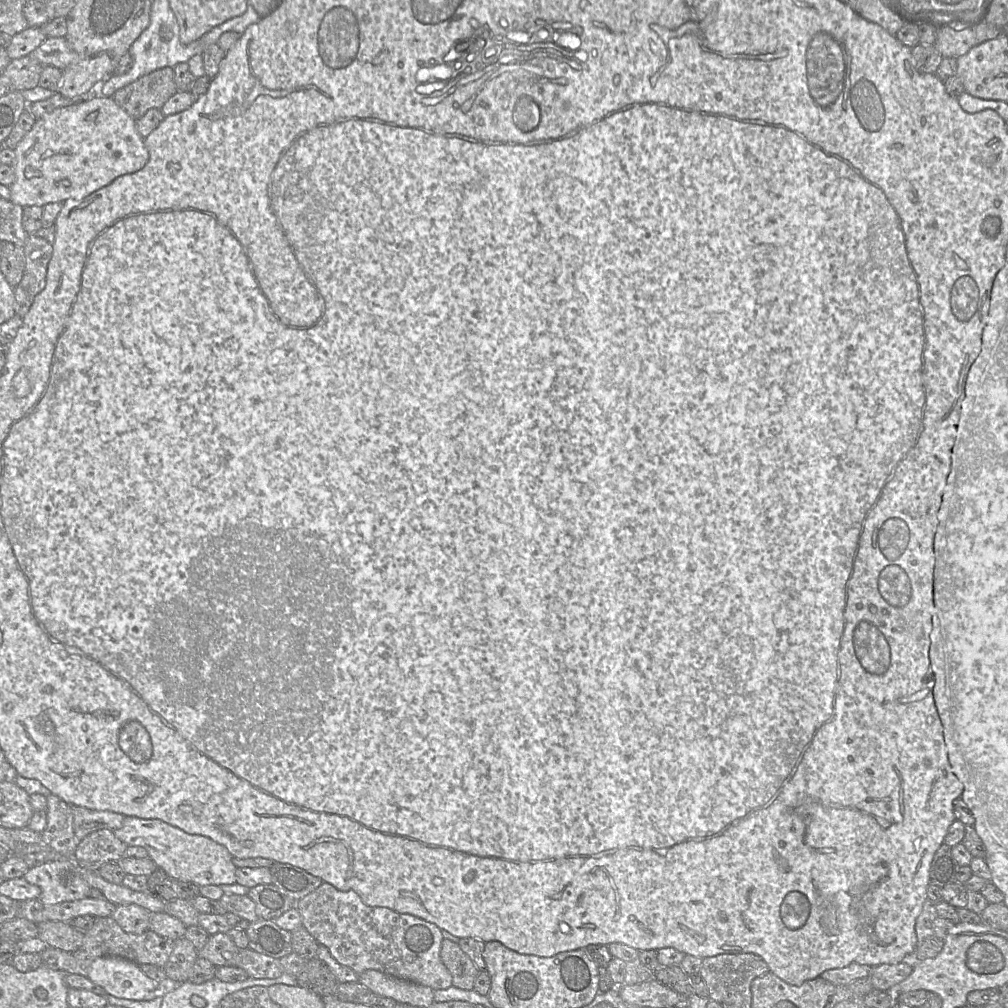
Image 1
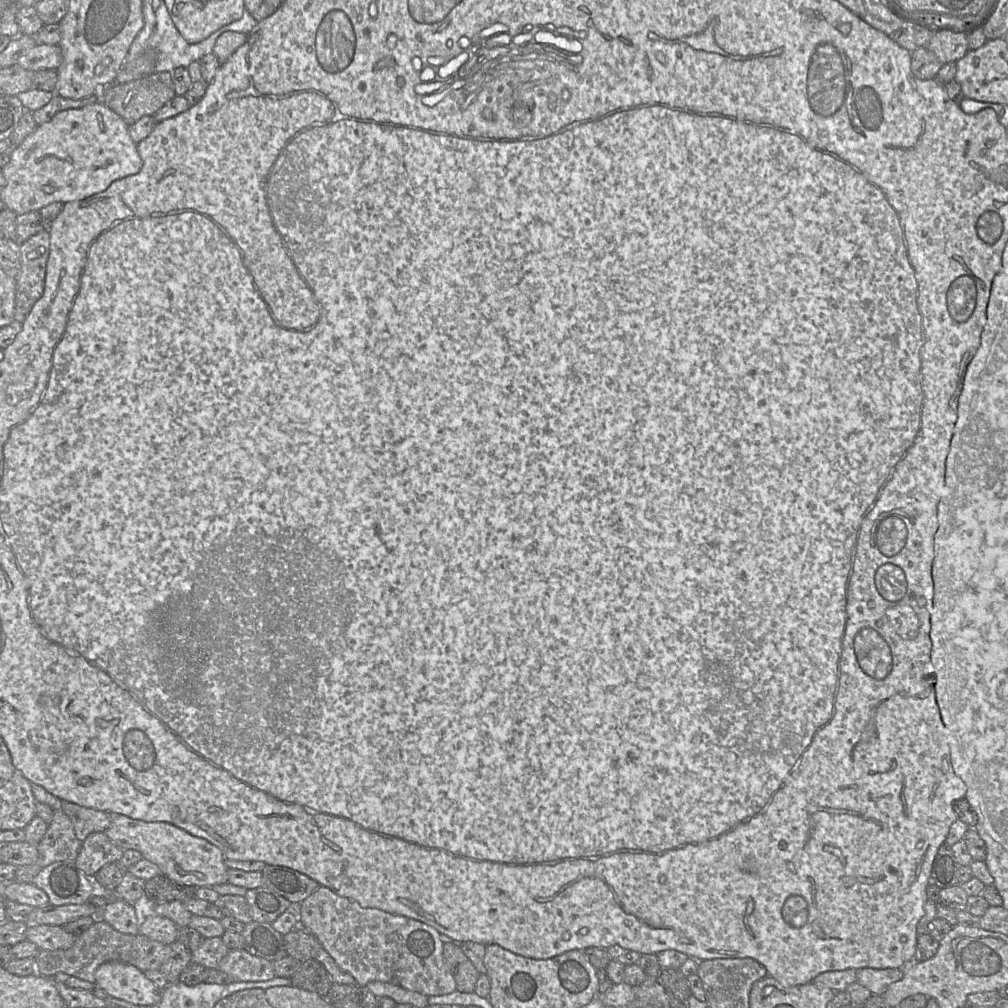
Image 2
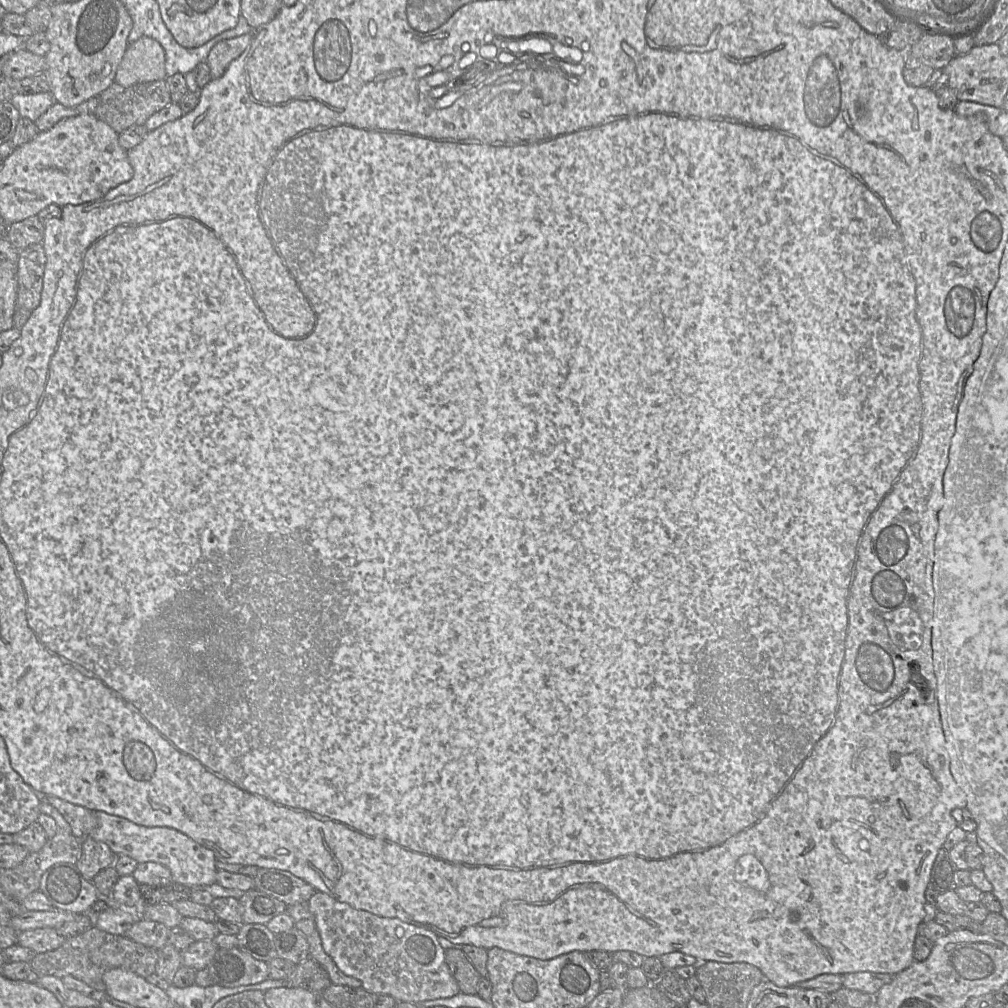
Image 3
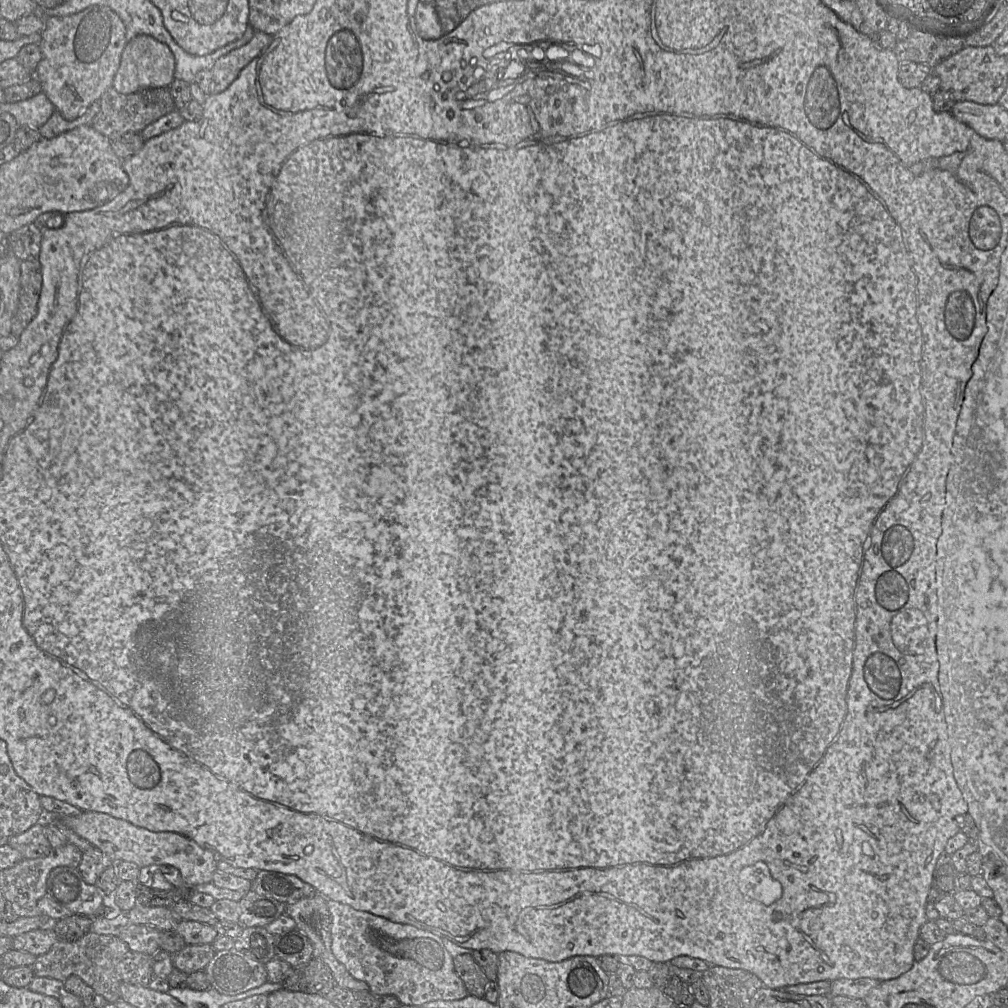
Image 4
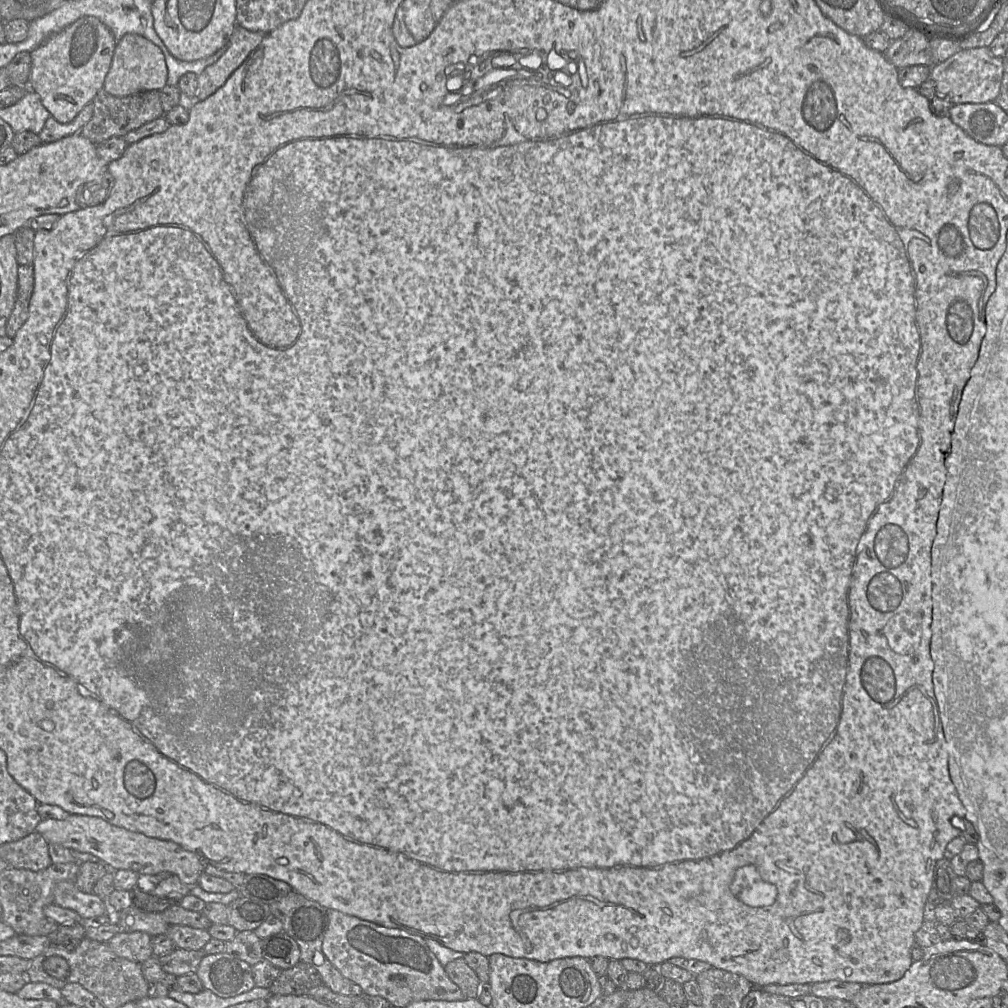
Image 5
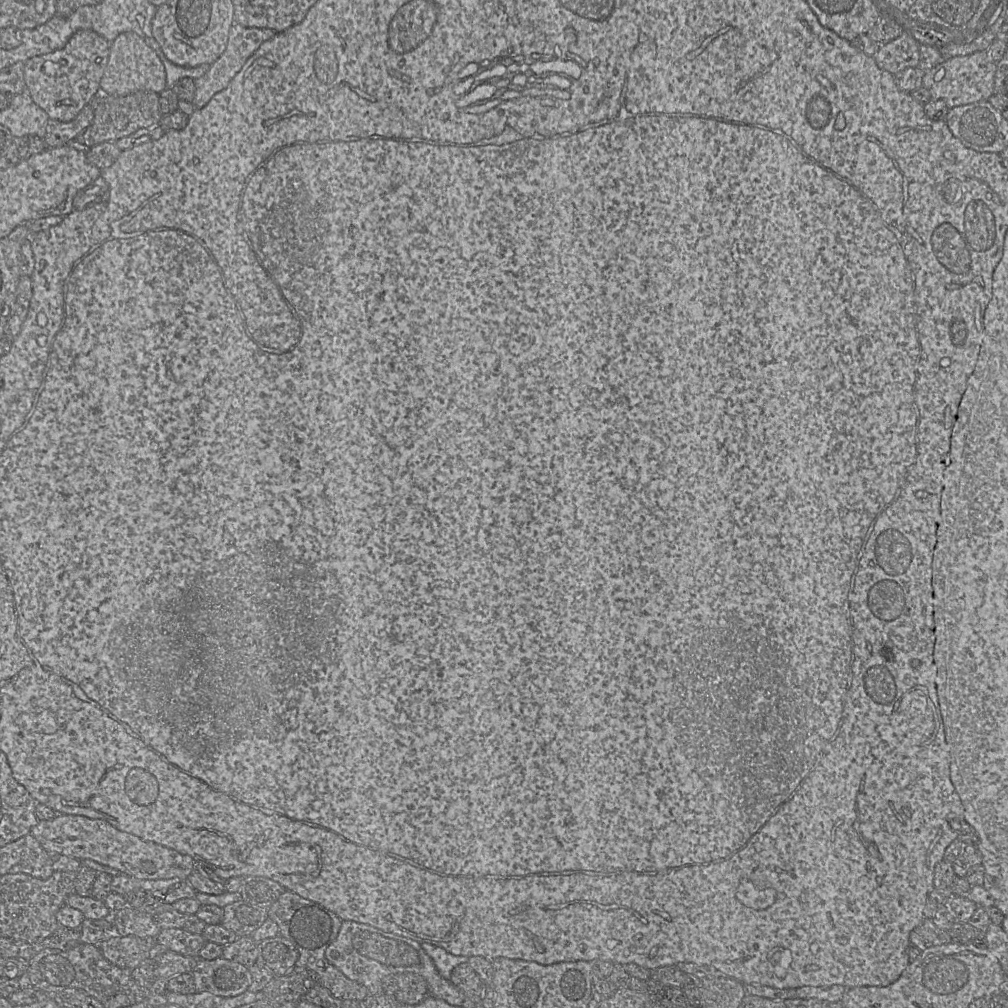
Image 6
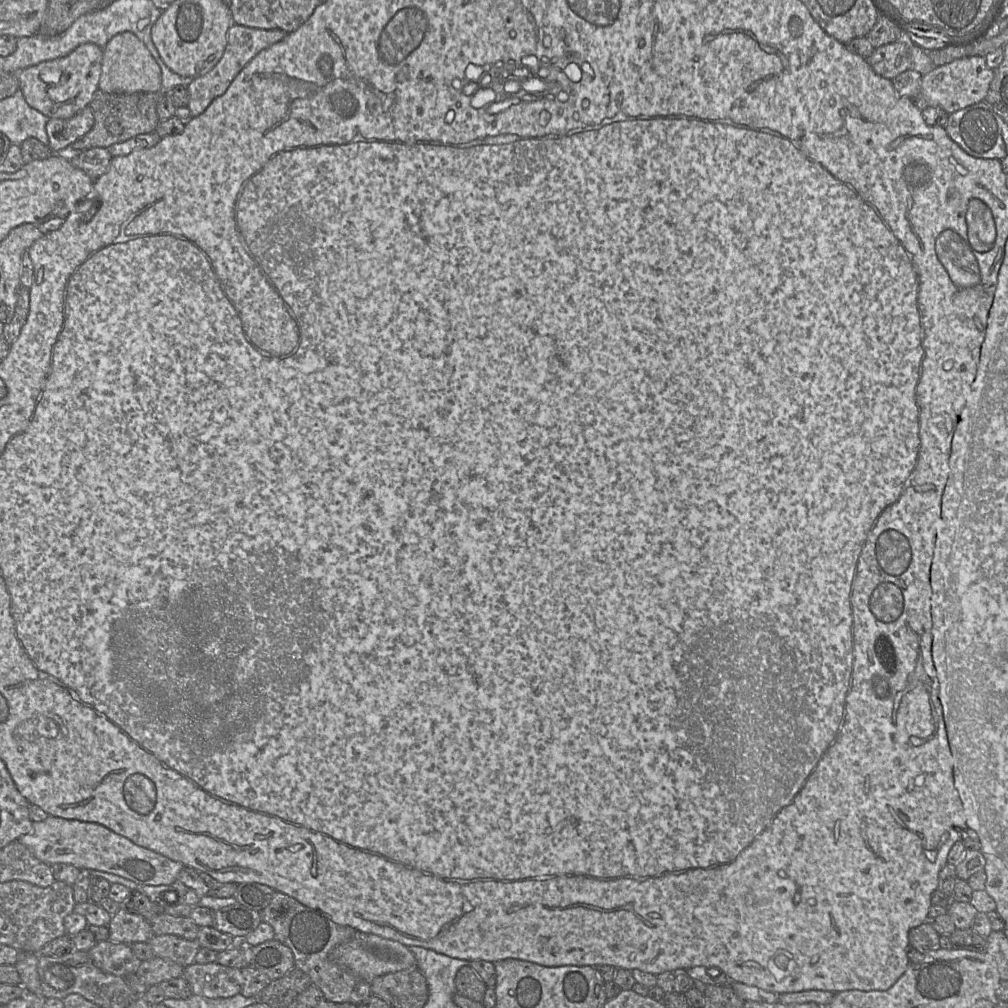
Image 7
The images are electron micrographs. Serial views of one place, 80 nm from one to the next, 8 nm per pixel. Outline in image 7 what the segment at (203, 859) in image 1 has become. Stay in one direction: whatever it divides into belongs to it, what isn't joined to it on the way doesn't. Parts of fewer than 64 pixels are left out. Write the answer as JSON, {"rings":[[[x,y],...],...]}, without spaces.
{"rings":[[[50,815],[43,821],[33,822],[31,830],[18,841],[50,866],[63,863],[80,870],[99,870],[130,880],[138,886],[172,884],[184,868],[181,863],[138,846],[101,824]]]}

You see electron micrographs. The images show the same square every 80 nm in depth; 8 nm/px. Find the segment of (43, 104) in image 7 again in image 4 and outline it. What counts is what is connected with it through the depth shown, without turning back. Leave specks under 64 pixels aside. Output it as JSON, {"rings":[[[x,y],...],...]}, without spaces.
{"rings":[[[94,4],[81,12],[69,16],[47,16],[42,31],[40,48],[42,59],[34,76],[42,85],[42,92],[65,119],[73,120],[93,101],[98,101],[101,94],[110,87],[121,52],[125,43],[125,25],[110,7]]]}

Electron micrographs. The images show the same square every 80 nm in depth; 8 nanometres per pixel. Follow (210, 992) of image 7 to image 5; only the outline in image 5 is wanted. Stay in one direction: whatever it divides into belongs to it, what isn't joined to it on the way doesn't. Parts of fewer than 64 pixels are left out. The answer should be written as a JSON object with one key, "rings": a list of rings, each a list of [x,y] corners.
{"rings":[[[225,952],[205,955],[196,974],[204,989],[222,998],[237,996],[256,986],[252,966]]]}

